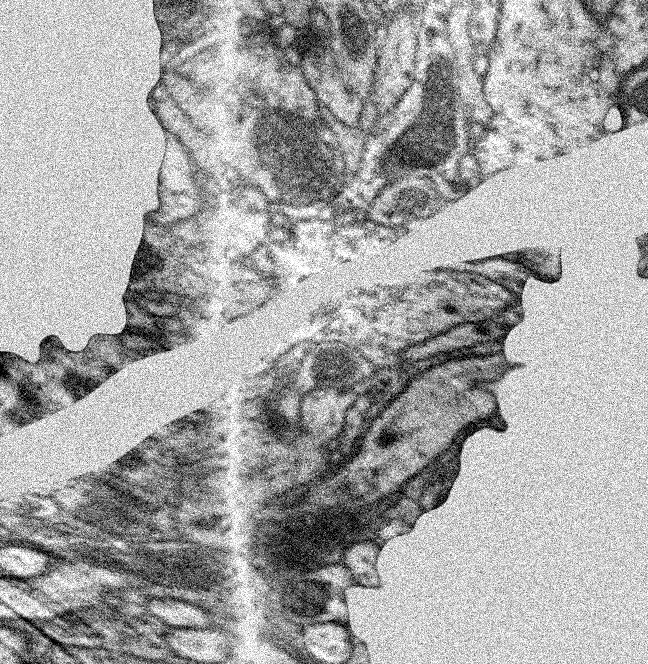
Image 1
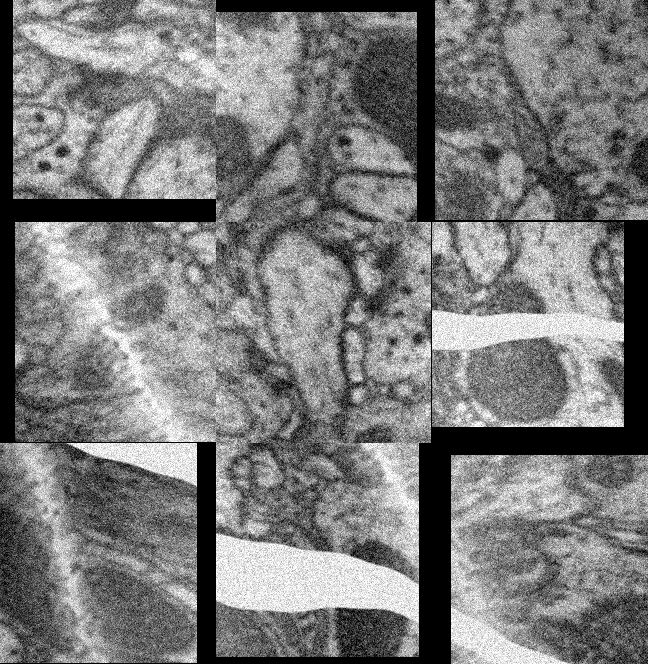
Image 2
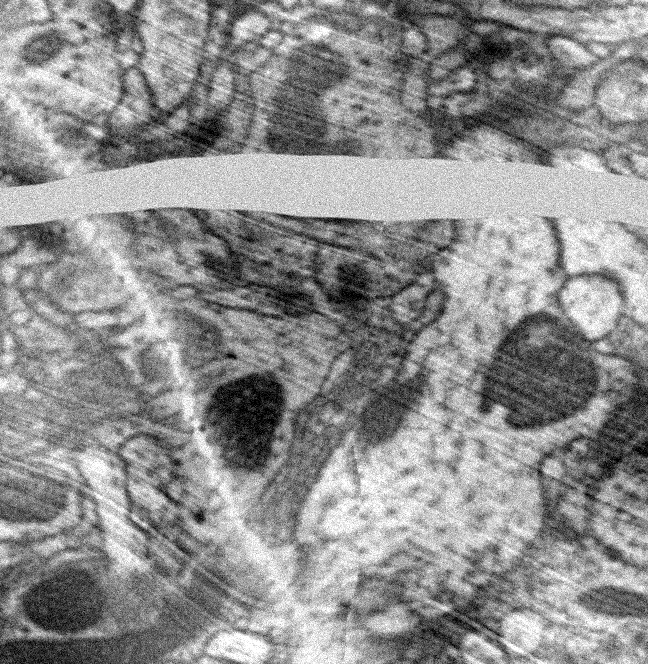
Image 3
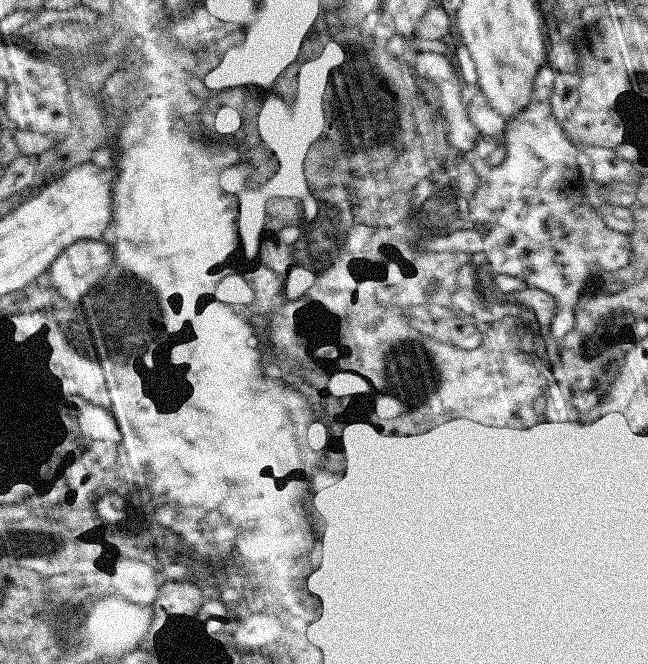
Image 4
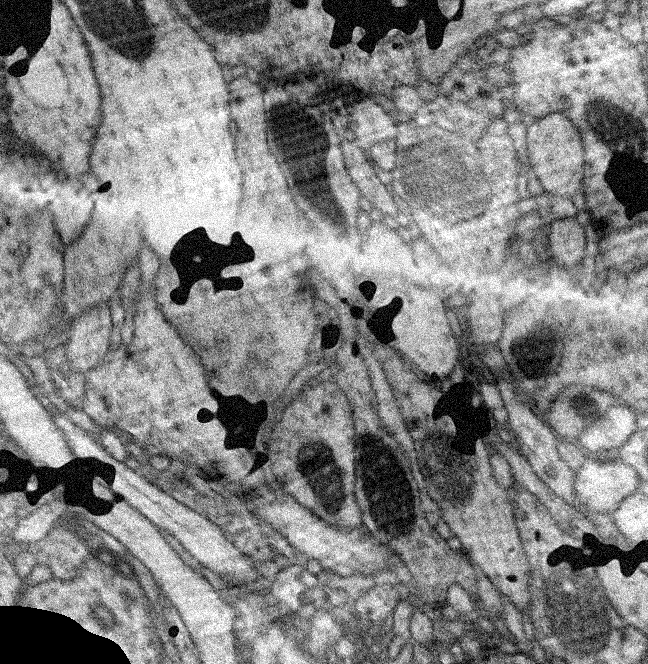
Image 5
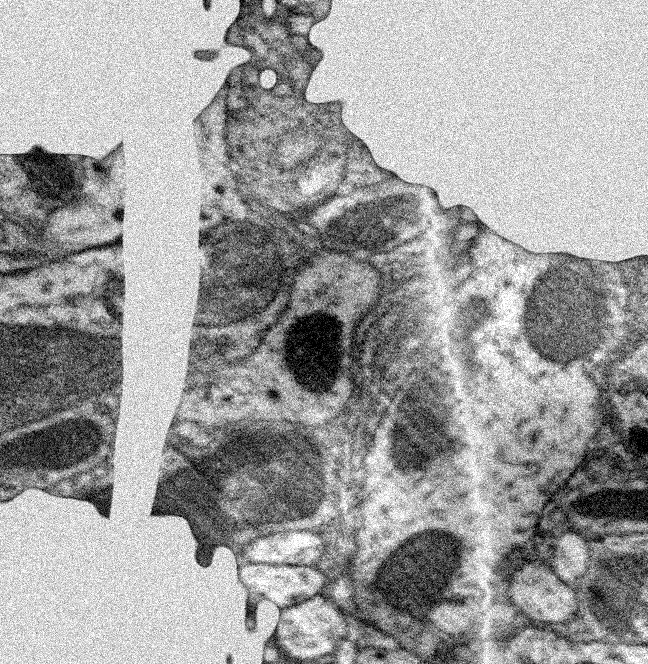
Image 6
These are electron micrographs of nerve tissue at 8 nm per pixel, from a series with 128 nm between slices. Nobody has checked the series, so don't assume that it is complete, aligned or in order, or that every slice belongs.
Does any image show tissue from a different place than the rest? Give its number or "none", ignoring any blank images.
5

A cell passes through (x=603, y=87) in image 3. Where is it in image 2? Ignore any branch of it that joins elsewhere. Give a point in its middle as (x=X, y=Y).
(x=24, y=72)

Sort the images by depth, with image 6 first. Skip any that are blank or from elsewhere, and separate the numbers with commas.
6, 2, 3, 4, 1

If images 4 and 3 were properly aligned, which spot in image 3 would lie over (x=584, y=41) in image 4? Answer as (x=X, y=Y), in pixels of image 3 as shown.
(x=103, y=8)

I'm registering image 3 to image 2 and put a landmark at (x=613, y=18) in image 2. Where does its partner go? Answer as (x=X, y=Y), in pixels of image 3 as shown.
(x=436, y=457)

